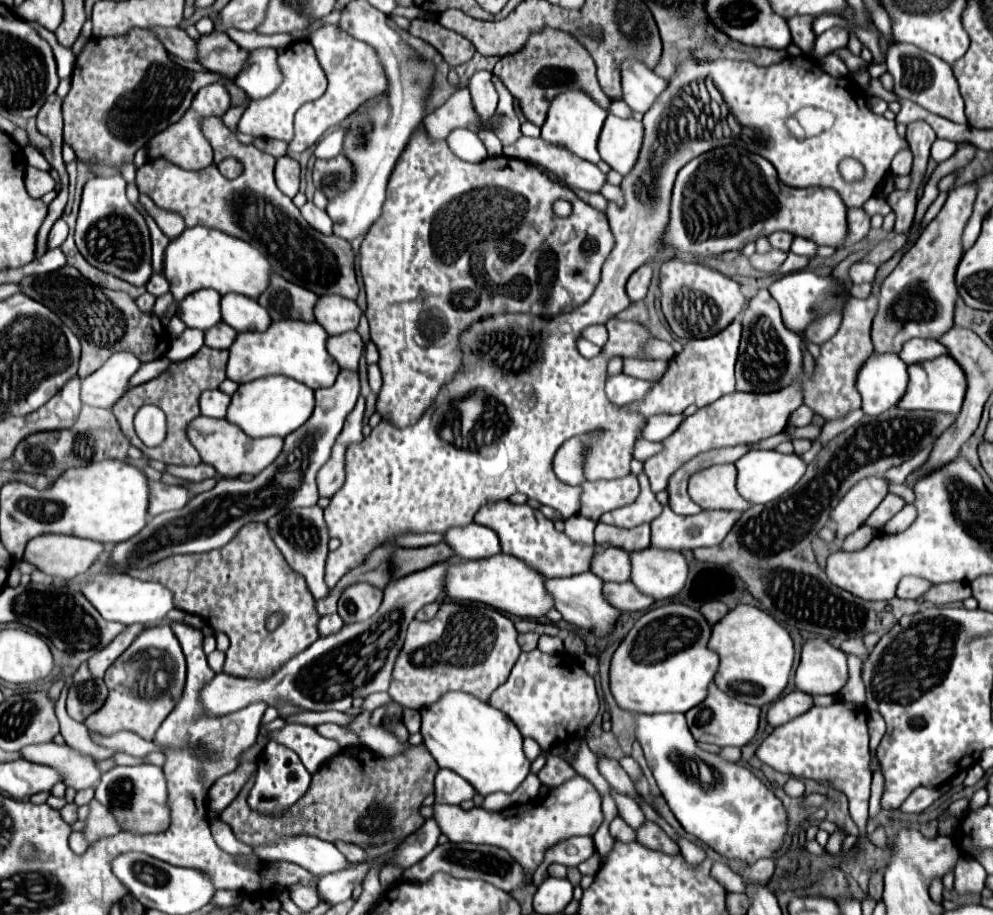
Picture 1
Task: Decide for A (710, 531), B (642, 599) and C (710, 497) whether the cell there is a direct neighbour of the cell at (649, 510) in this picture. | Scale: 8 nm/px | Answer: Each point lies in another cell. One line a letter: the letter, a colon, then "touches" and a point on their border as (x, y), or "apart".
A: touches (658, 514)
B: apart
C: apart

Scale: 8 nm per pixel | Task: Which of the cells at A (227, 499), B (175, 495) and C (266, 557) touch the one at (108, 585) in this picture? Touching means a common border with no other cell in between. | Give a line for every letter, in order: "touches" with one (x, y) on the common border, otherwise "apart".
A: touches (113, 573)
B: apart
C: touches (156, 581)

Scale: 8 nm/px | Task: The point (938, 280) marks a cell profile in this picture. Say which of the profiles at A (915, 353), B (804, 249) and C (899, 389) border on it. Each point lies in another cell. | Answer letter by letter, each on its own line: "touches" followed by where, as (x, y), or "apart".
A: touches (916, 337)
B: apart
C: touches (885, 353)

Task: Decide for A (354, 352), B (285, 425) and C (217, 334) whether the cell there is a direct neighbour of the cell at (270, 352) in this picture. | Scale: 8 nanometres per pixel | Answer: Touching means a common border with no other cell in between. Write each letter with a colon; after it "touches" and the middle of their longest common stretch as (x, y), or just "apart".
A: touches (331, 355)
B: touches (282, 375)
C: touches (233, 340)

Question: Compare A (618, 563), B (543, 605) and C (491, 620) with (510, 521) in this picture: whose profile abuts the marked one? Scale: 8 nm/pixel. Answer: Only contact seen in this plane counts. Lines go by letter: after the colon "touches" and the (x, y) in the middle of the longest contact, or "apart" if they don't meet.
A: touches (591, 561)
B: touches (526, 563)
C: apart

